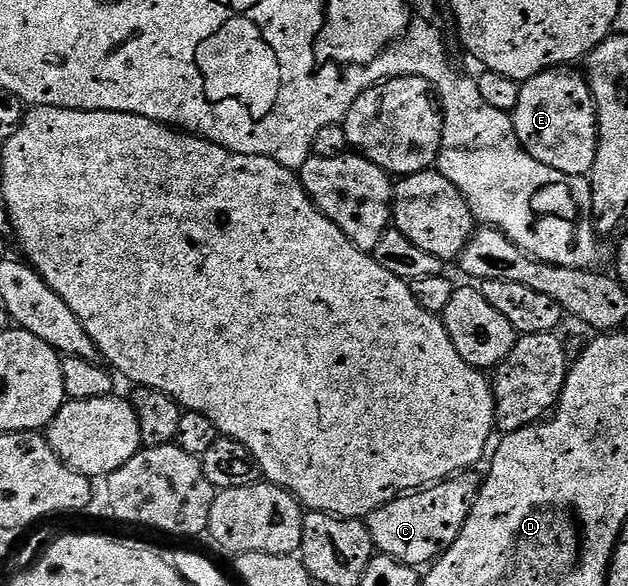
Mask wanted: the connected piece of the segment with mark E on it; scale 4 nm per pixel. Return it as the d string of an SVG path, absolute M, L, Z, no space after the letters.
M555 68L522 83L520 104L514 113L514 131L520 144L540 164L565 174L589 175L598 147L598 109L590 84L574 68Z

